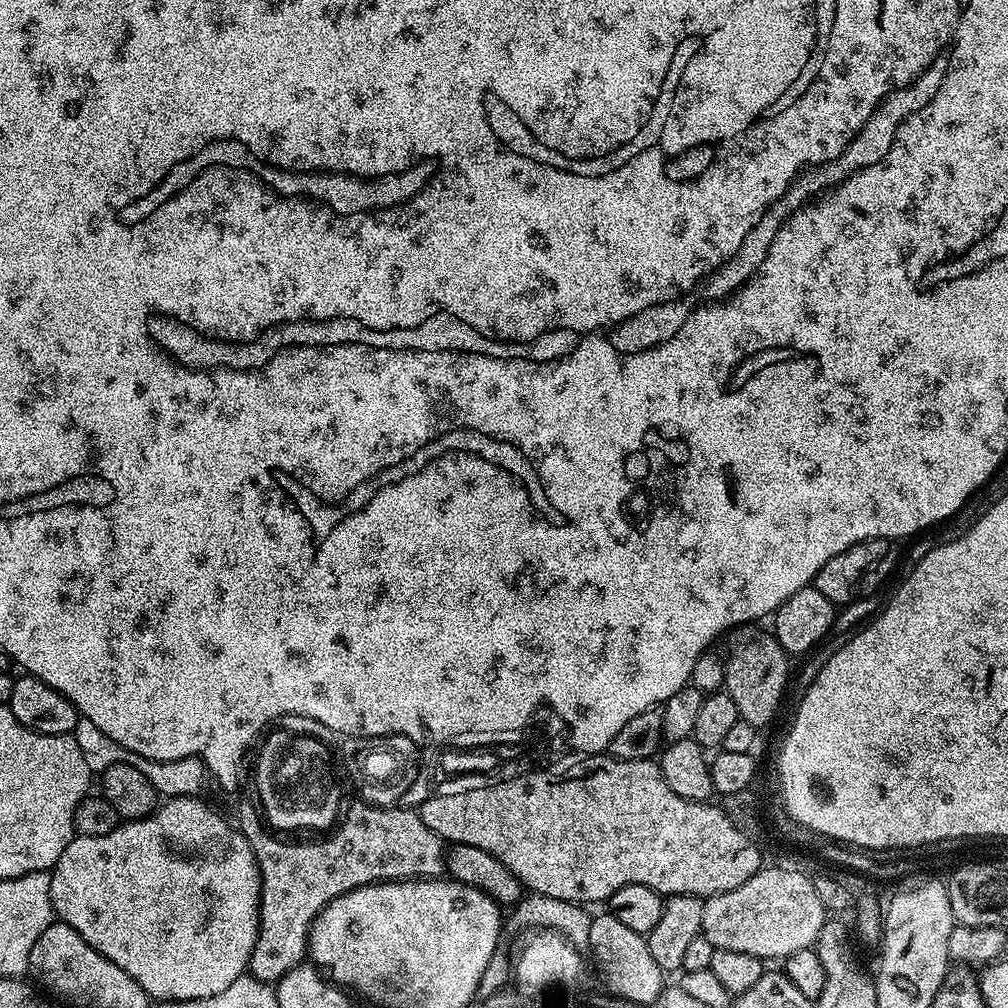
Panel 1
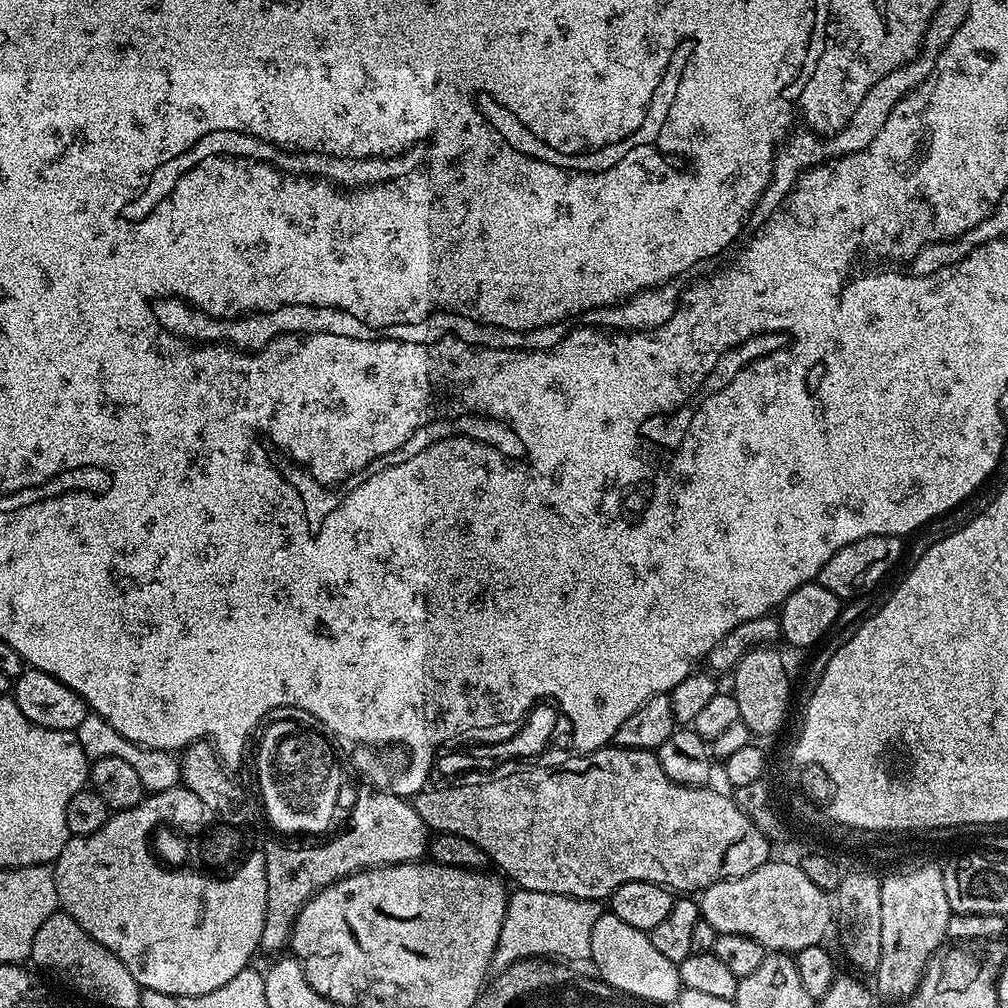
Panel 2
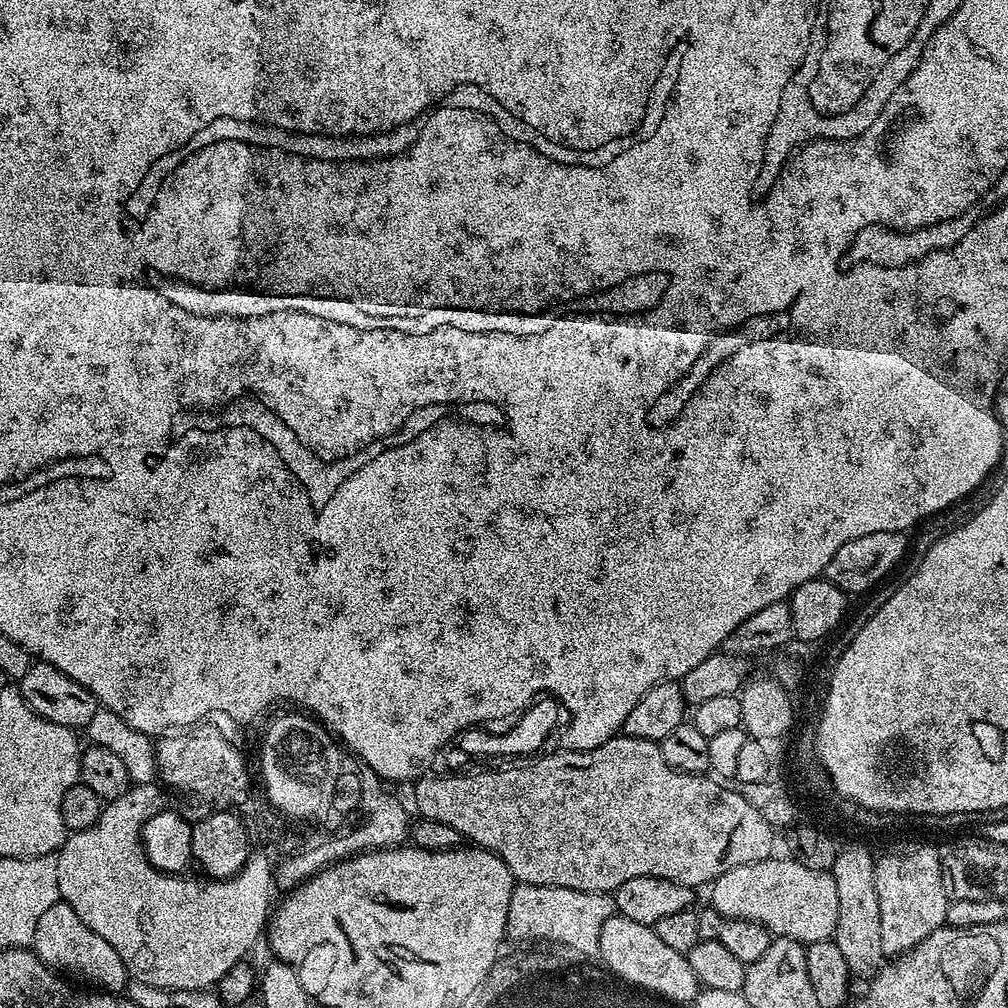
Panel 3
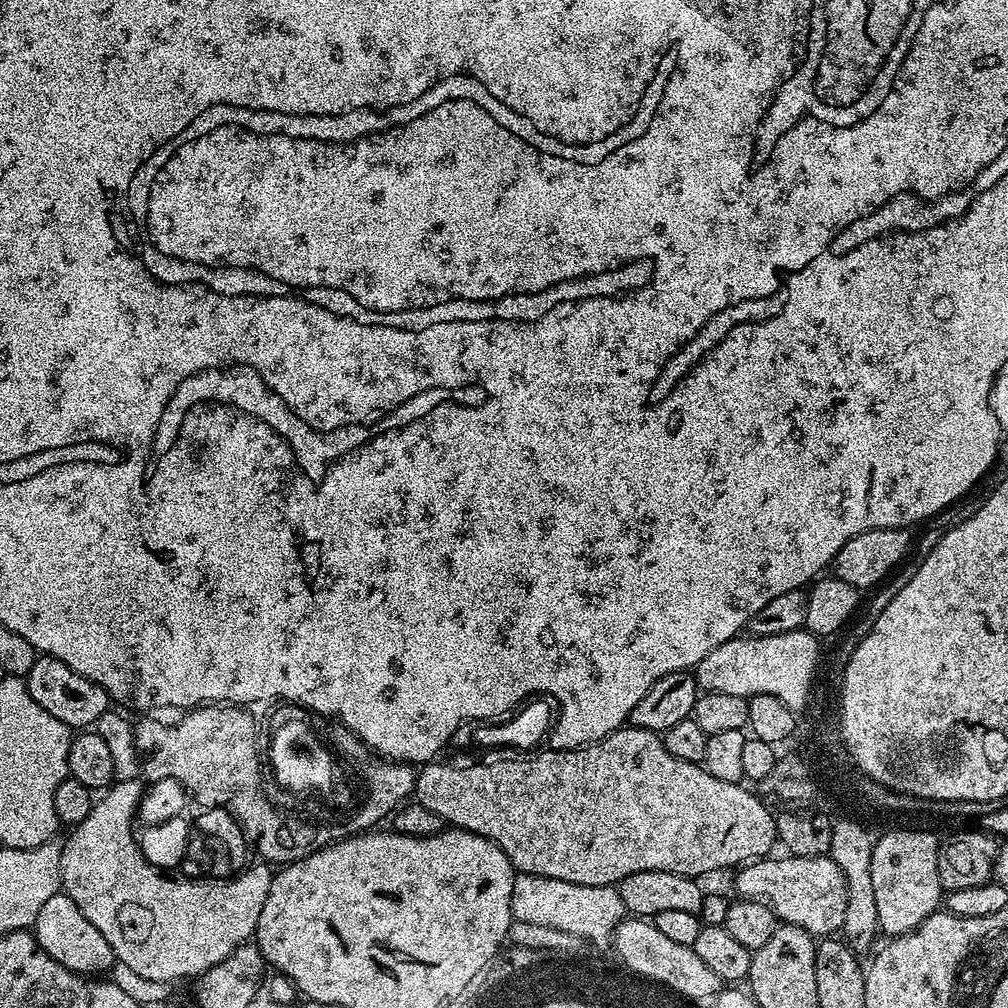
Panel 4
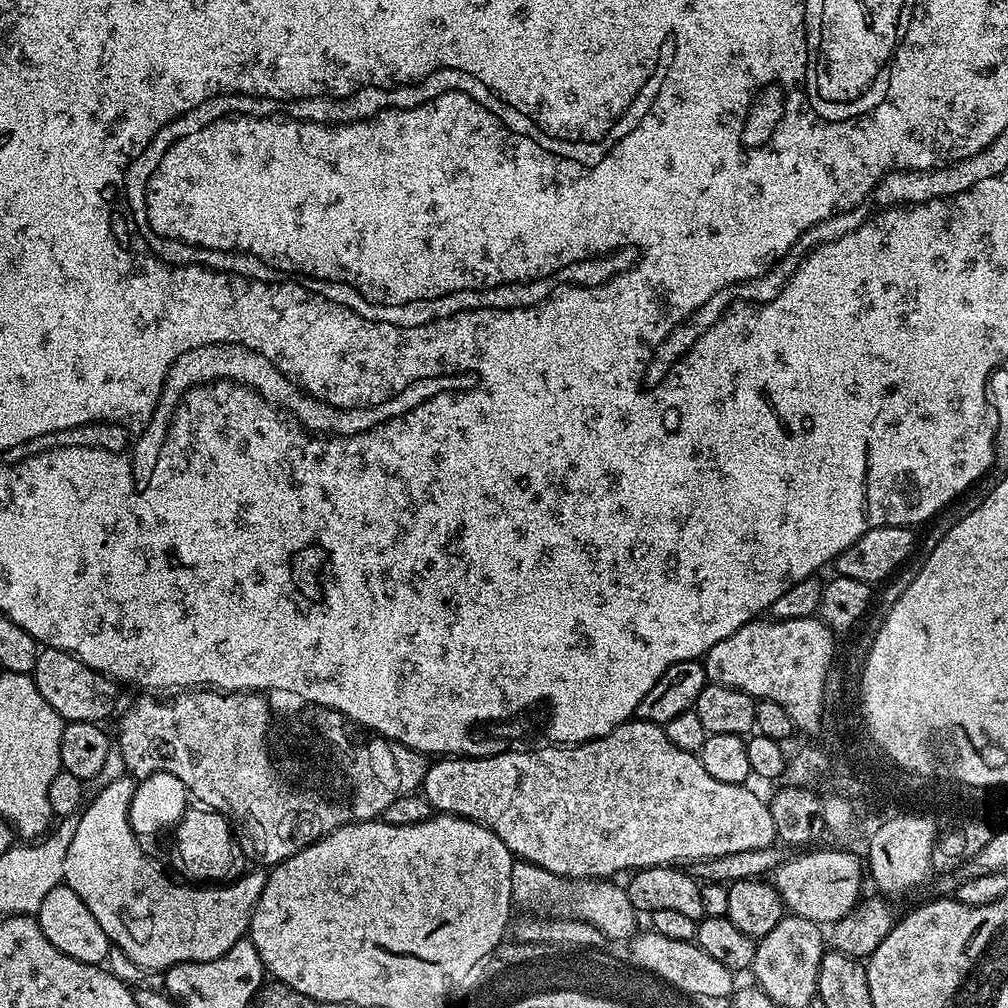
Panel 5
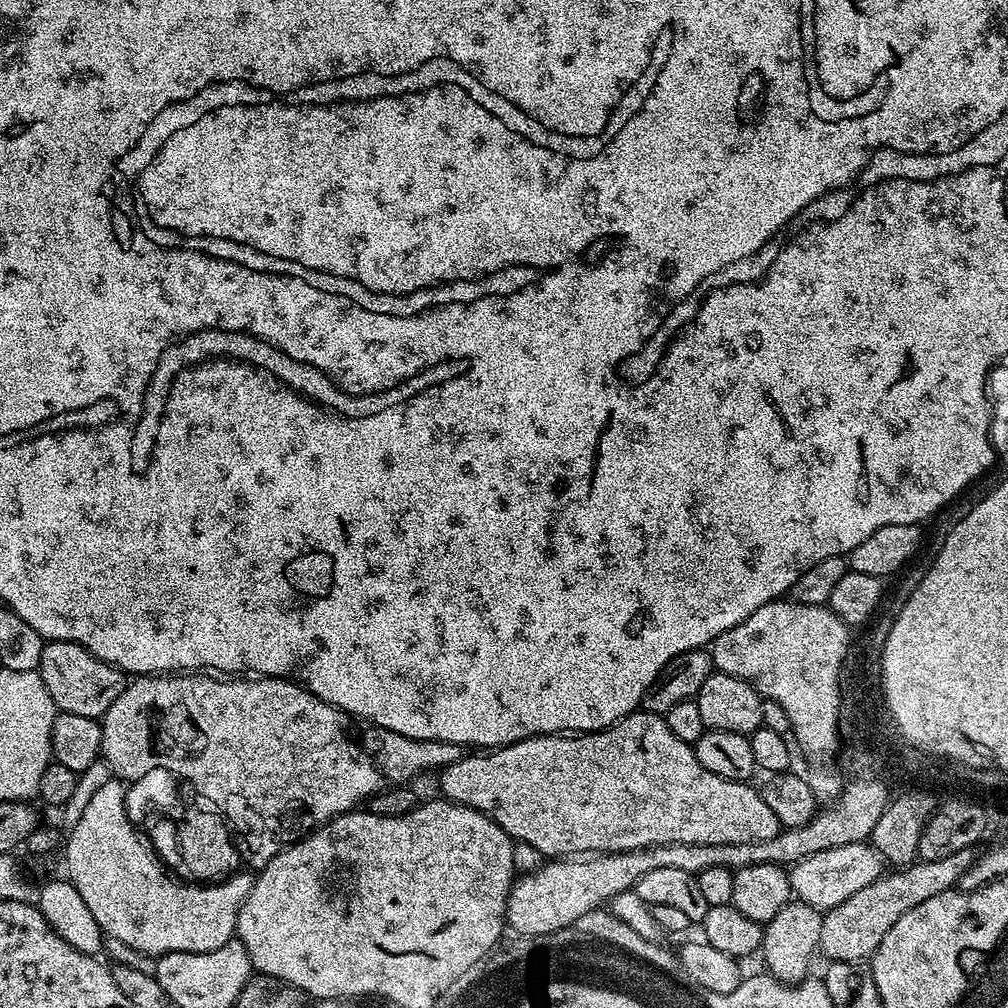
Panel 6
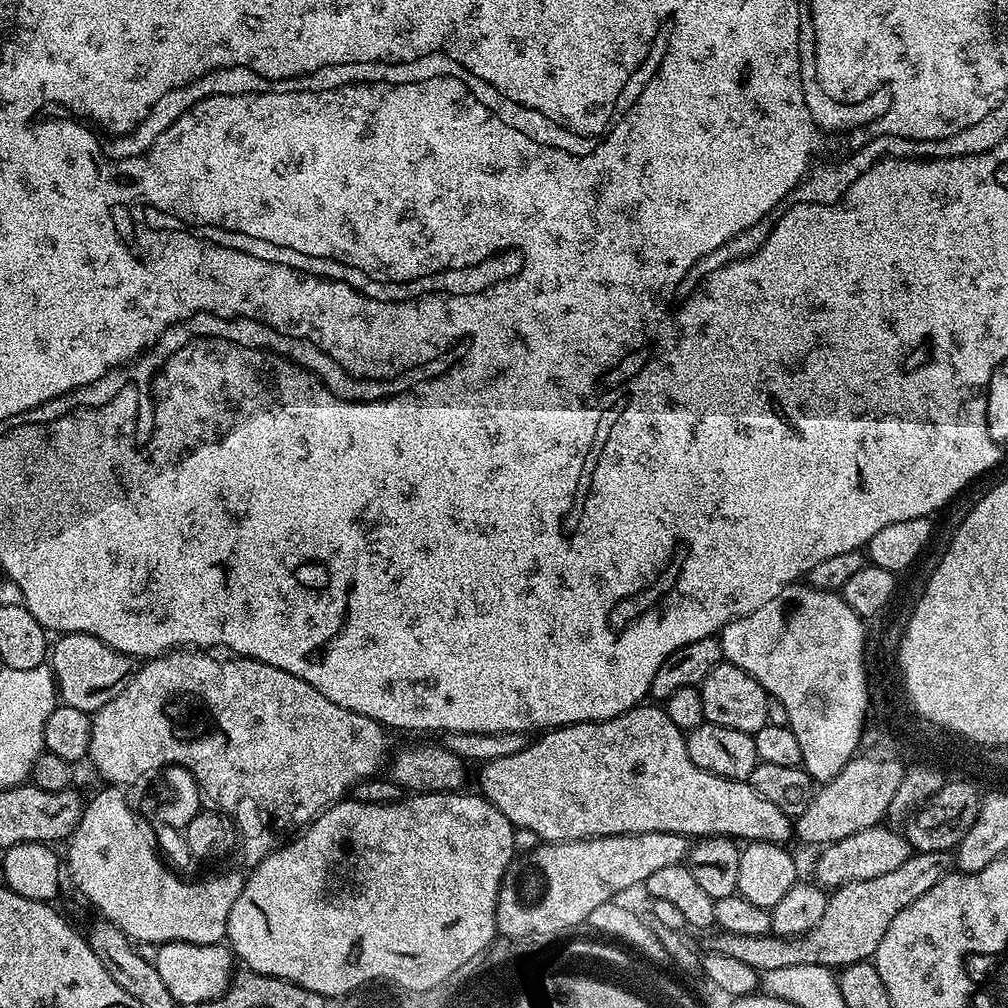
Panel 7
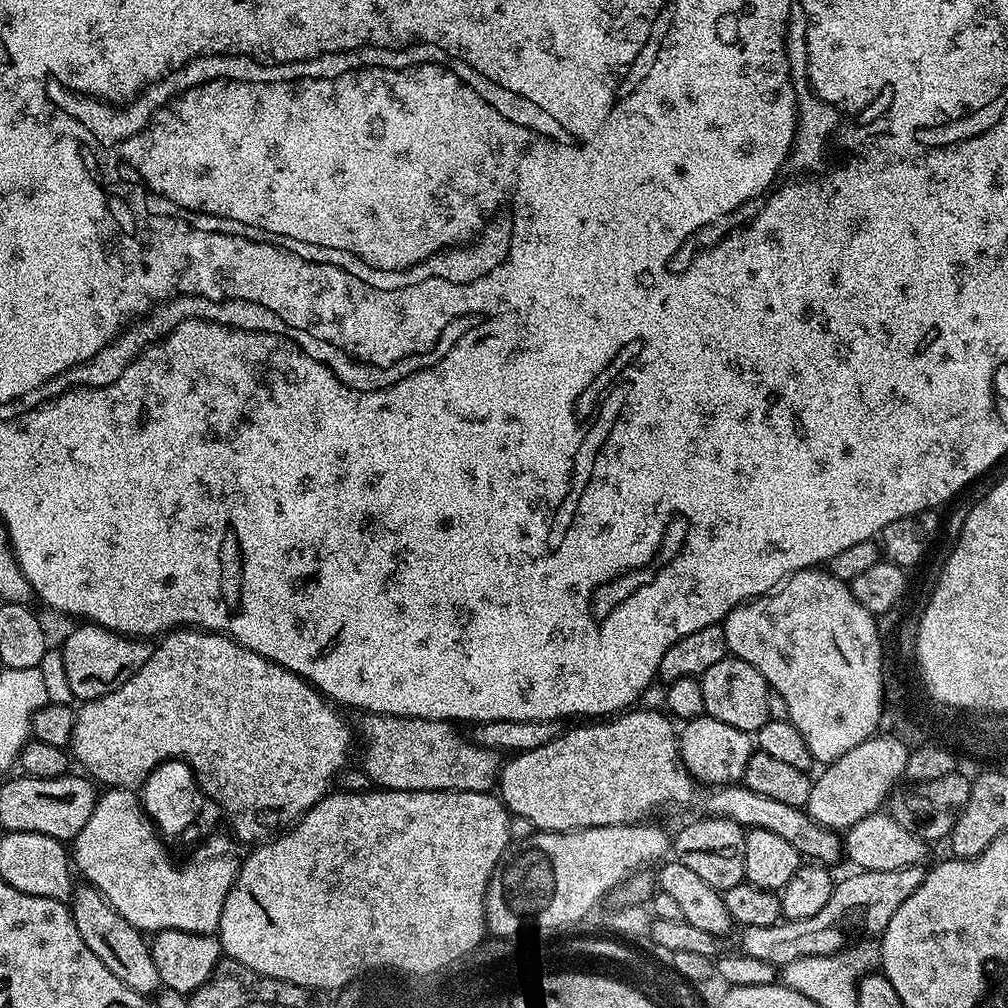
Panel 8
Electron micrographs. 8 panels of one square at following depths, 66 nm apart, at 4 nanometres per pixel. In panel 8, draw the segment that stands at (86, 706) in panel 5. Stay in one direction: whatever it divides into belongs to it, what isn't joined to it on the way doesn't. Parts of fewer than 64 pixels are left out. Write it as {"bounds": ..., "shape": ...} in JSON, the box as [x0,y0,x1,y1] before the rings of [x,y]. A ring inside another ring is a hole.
{"bounds":[60,622,153,701],"shape":[[[91,622],[79,625],[64,640],[64,648],[60,657],[66,670],[66,682],[70,682],[70,690],[77,701],[97,700],[100,696],[110,694],[118,690],[150,658],[153,645],[144,638],[122,636],[118,632],[112,632],[108,628]]]}

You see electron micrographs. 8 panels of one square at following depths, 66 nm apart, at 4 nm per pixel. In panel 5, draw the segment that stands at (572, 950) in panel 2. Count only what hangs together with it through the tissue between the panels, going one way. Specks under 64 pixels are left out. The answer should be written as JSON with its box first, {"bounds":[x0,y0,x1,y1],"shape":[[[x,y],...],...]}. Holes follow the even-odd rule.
{"bounds":[511,860,639,940],"shape":[[[516,860],[513,861],[512,863],[512,868],[511,868],[511,892],[512,892],[512,899],[513,901],[520,907],[520,905],[526,907],[524,909],[532,911],[532,912],[543,912],[546,914],[552,913],[553,915],[556,916],[563,916],[563,917],[571,917],[571,918],[577,918],[579,920],[584,920],[586,922],[590,922],[595,926],[599,933],[601,935],[606,935],[614,940],[622,940],[625,938],[625,940],[631,939],[638,930],[638,927],[636,927],[636,924],[638,922],[639,915],[636,911],[636,907],[633,906],[633,903],[630,902],[629,894],[627,889],[622,885],[616,884],[618,883],[617,881],[614,880],[605,880],[605,879],[599,879],[599,880],[570,880],[567,877],[560,877],[556,876],[553,874],[552,871],[548,870],[543,870],[541,867],[538,867],[537,864],[530,863],[528,861],[521,861],[521,860]]]}

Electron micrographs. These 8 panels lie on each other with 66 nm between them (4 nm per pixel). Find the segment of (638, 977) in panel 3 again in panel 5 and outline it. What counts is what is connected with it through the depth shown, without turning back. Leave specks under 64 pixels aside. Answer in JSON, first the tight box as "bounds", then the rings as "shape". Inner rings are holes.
{"bounds":[630,930,736,998],"shape":[[[651,930],[637,933],[630,942],[632,945],[633,963],[655,974],[669,987],[679,990],[682,994],[702,996],[704,998],[724,998],[733,995],[736,988],[735,975],[732,970],[710,957],[695,941],[668,939],[665,935]]]}

